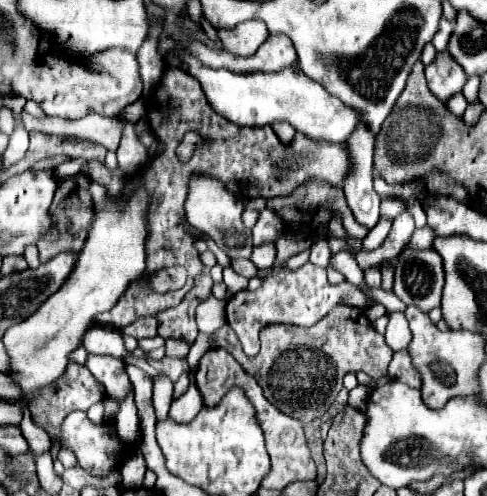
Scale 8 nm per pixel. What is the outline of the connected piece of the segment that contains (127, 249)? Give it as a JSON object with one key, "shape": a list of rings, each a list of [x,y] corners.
{"shape":[[[91,184],[89,192],[95,204],[95,216],[89,238],[77,256],[77,264],[69,280],[57,294],[45,300],[33,316],[11,326],[3,336],[3,344],[11,360],[11,376],[27,396],[45,384],[51,384],[65,372],[67,354],[83,344],[83,336],[93,326],[93,318],[99,312],[111,310],[127,286],[141,278],[145,270],[147,194],[137,190],[133,198],[123,204],[119,198],[109,200],[105,196],[105,188],[99,184]]]}

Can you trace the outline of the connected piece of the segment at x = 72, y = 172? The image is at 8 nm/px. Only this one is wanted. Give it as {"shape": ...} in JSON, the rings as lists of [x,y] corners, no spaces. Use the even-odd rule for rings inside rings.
{"shape":[[[83,158],[66,161],[57,168],[55,171],[55,177],[57,179],[72,178],[80,172],[81,167],[85,163],[86,161]]]}

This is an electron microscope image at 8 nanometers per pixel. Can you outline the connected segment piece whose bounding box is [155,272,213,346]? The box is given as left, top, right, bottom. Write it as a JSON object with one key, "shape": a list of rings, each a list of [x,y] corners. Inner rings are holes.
{"shape":[[[207,272],[199,274],[199,278],[195,278],[195,286],[185,294],[179,306],[163,310],[155,316],[157,334],[165,340],[175,338],[191,346],[199,332],[195,320],[196,308],[211,294],[211,286],[213,286],[211,276]]]}

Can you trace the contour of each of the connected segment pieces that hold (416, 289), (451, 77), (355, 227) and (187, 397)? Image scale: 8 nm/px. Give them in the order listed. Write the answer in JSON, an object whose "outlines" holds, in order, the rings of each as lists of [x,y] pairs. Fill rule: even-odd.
{"outlines":[[[[407,248],[395,262],[393,292],[407,306],[417,306],[423,312],[441,304],[443,262],[433,250]]],[[[449,52],[437,54],[435,60],[425,68],[425,76],[429,90],[441,102],[447,102],[453,94],[461,92],[467,82],[465,72],[461,70],[461,66],[457,66],[457,62],[453,62]]],[[[337,204],[337,208],[339,208],[341,216],[343,216],[343,226],[345,226],[345,230],[347,230],[349,238],[357,238],[357,240],[363,240],[363,238],[367,236],[369,228],[361,226],[361,224],[359,224],[359,222],[353,218],[353,214],[349,214],[349,210],[347,210],[347,206],[345,206],[345,204]]],[[[189,386],[189,390],[171,404],[169,418],[177,424],[187,424],[199,414],[201,408],[203,408],[203,398],[201,398],[199,390],[195,386]]]]}

